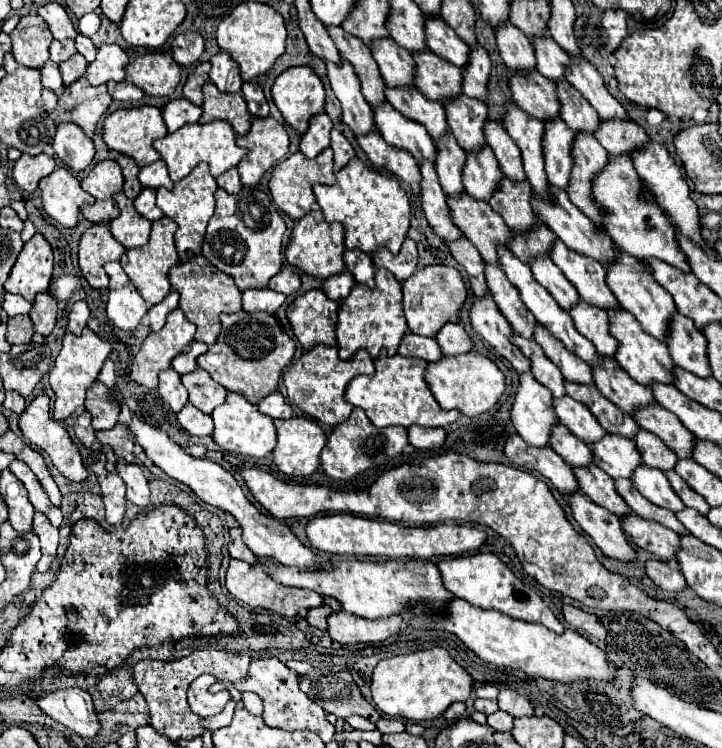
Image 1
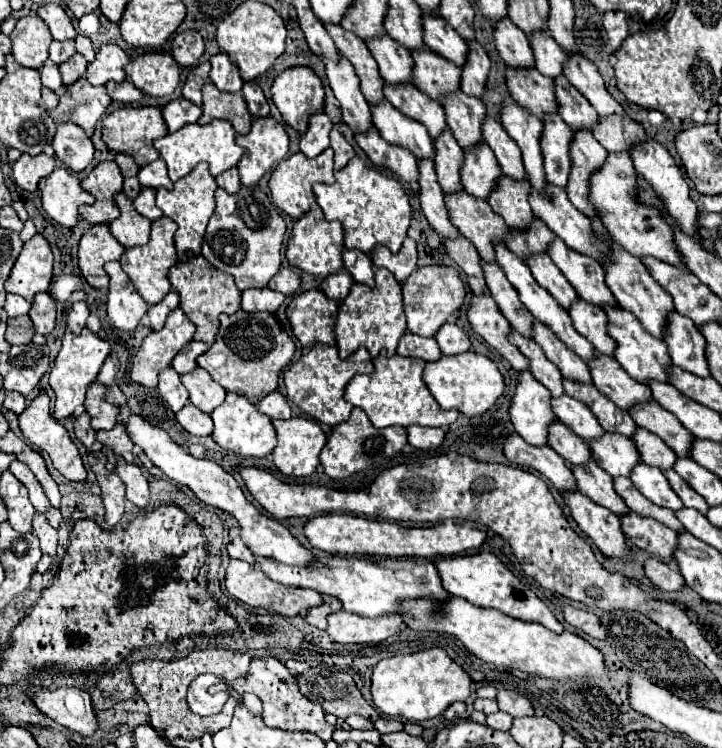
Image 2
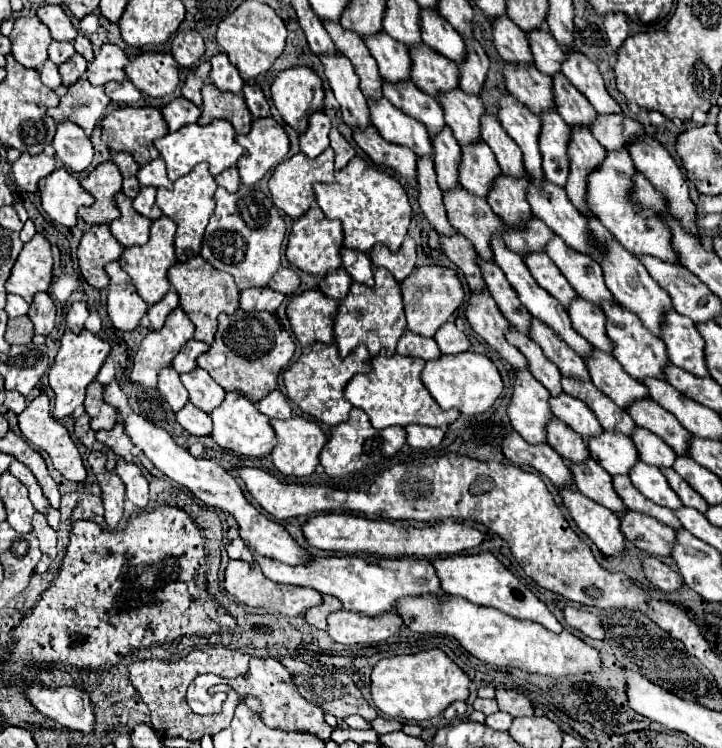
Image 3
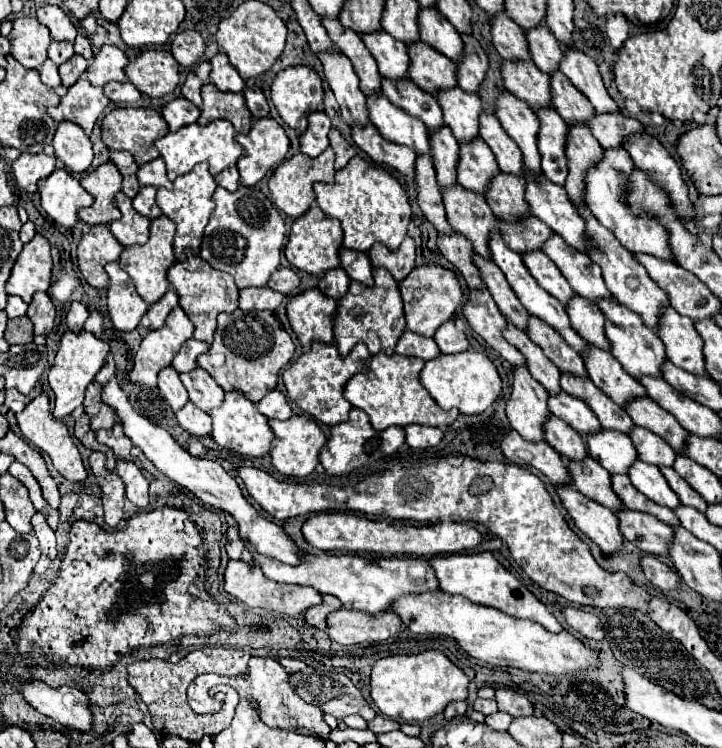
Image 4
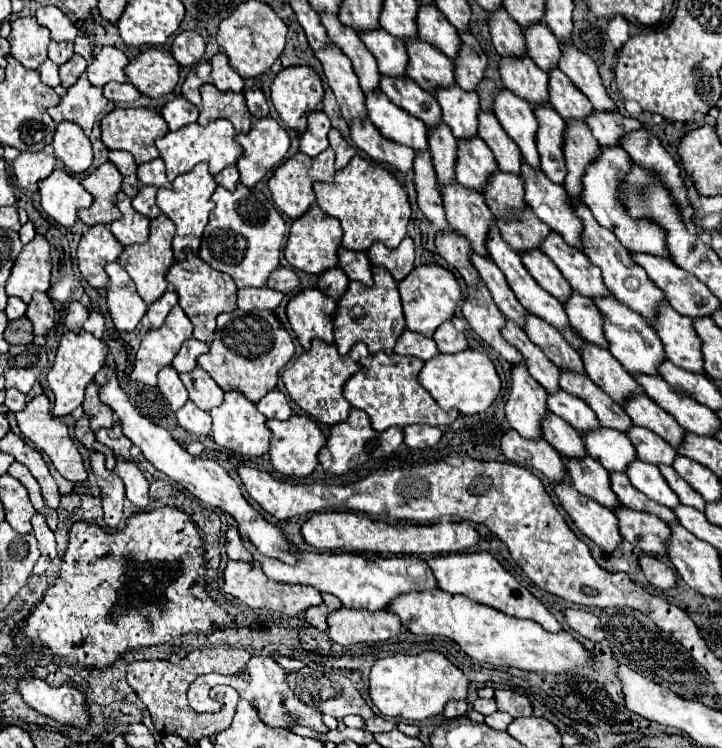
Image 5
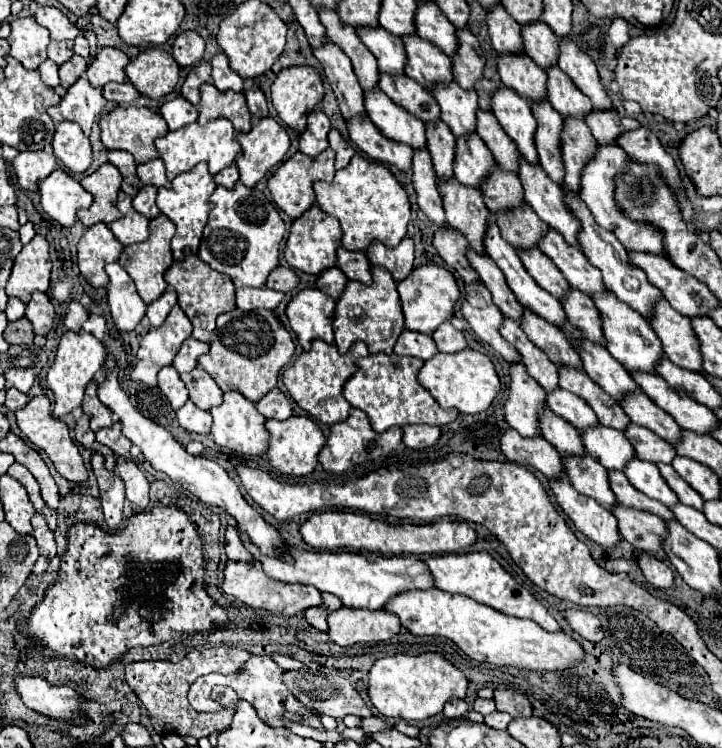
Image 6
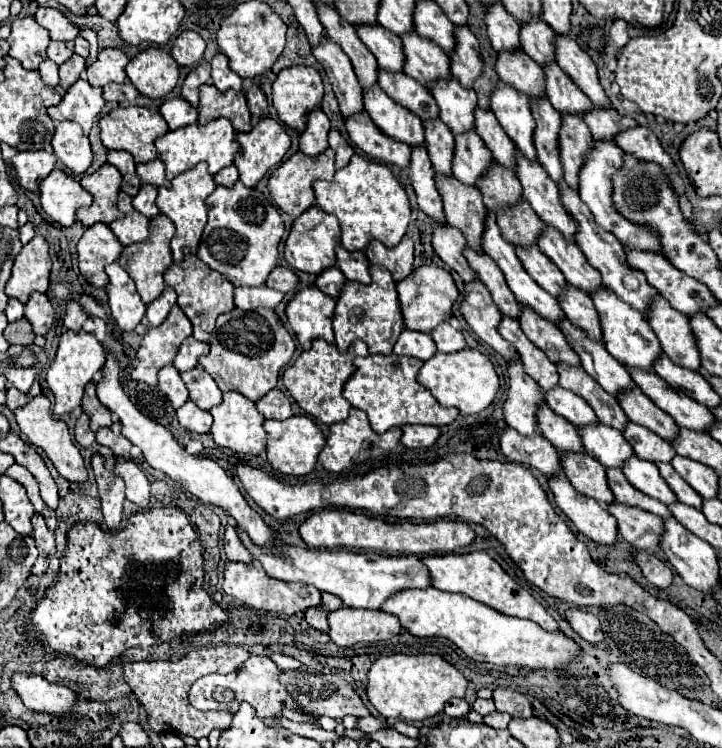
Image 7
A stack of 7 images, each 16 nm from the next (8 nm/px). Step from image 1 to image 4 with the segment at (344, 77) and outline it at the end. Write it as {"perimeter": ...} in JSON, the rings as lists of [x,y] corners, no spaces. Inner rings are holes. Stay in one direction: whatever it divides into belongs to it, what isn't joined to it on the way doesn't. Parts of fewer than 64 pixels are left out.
{"perimeter":[[[338,50],[320,52],[318,58],[324,64],[324,74],[328,78],[328,84],[332,88],[338,104],[340,104],[344,122],[348,126],[354,126],[354,124],[366,126],[370,122],[366,96],[358,88],[358,76],[356,76],[350,60],[344,54],[340,54]]]}

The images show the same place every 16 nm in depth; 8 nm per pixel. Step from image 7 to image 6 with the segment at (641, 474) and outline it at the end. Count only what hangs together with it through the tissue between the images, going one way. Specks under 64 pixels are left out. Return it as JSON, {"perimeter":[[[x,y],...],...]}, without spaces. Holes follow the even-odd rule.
{"perimeter":[[[634,458],[626,464],[624,474],[628,476],[630,484],[634,488],[638,488],[640,492],[644,492],[648,498],[654,498],[668,508],[672,508],[672,504],[678,504],[678,496],[672,492],[672,488],[668,488],[668,484],[660,476],[656,464]]]}

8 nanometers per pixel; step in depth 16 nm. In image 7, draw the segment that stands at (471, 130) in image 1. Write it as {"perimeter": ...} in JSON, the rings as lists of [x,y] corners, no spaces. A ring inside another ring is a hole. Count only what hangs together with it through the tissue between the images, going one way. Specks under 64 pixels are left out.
{"perimeter":[[[452,80],[452,84],[436,84],[430,92],[440,106],[440,120],[452,130],[452,134],[458,136],[476,128],[474,112],[478,108],[478,98],[474,90],[462,88]]]}

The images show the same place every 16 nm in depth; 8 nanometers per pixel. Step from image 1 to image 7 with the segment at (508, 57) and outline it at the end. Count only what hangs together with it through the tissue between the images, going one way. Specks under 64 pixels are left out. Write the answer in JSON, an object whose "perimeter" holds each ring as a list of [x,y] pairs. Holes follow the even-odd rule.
{"perimeter":[[[496,4],[496,8],[486,10],[486,26],[488,36],[496,52],[504,50],[520,50],[520,24],[508,16],[506,8],[502,4]]]}

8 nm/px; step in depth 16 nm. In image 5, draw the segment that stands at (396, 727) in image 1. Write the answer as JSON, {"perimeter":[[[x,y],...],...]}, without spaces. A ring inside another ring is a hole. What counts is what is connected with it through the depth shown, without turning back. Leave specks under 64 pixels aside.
{"perimeter":[[[376,716],[376,718],[372,718],[372,720],[366,720],[366,730],[370,730],[370,732],[390,732],[390,730],[394,730],[398,724],[394,722],[394,720],[386,720],[386,718],[382,718],[382,716]]]}

